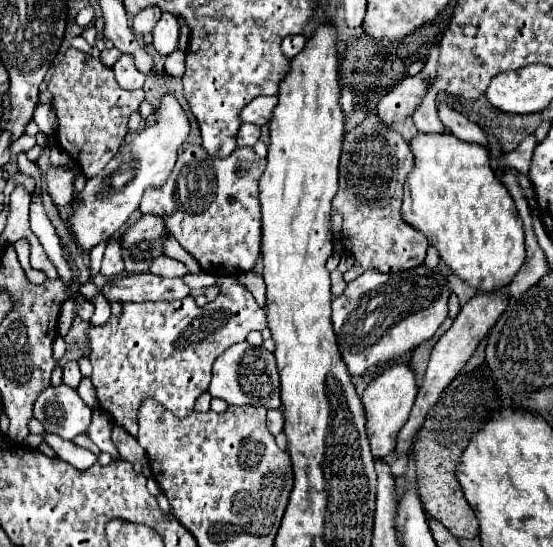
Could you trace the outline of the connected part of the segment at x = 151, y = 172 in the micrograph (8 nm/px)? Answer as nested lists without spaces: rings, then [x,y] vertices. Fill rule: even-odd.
[[[166,92],[160,96],[160,104],[154,106],[152,116],[156,118],[156,122],[152,126],[144,124],[140,132],[128,130],[118,154],[106,164],[104,172],[94,178],[88,178],[82,194],[74,194],[74,198],[82,196],[84,204],[74,212],[70,226],[76,234],[76,242],[84,250],[90,250],[98,242],[108,240],[110,236],[120,232],[128,218],[138,210],[144,192],[152,186],[162,186],[174,170],[176,152],[190,138],[190,120],[184,108],[178,104],[174,92]]]

